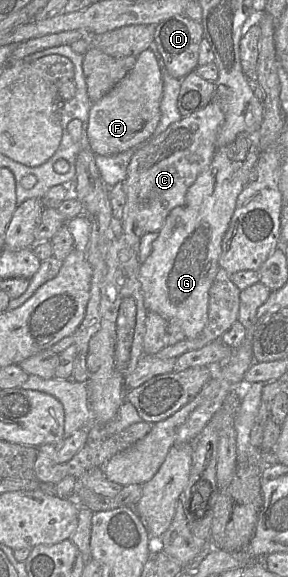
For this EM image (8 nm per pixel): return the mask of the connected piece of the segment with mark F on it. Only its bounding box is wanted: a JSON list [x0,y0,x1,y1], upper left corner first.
[88,48,163,156]

